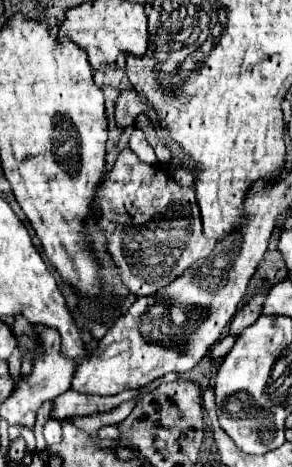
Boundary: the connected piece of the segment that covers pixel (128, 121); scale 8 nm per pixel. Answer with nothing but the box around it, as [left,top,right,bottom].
[115,90,149,128]

